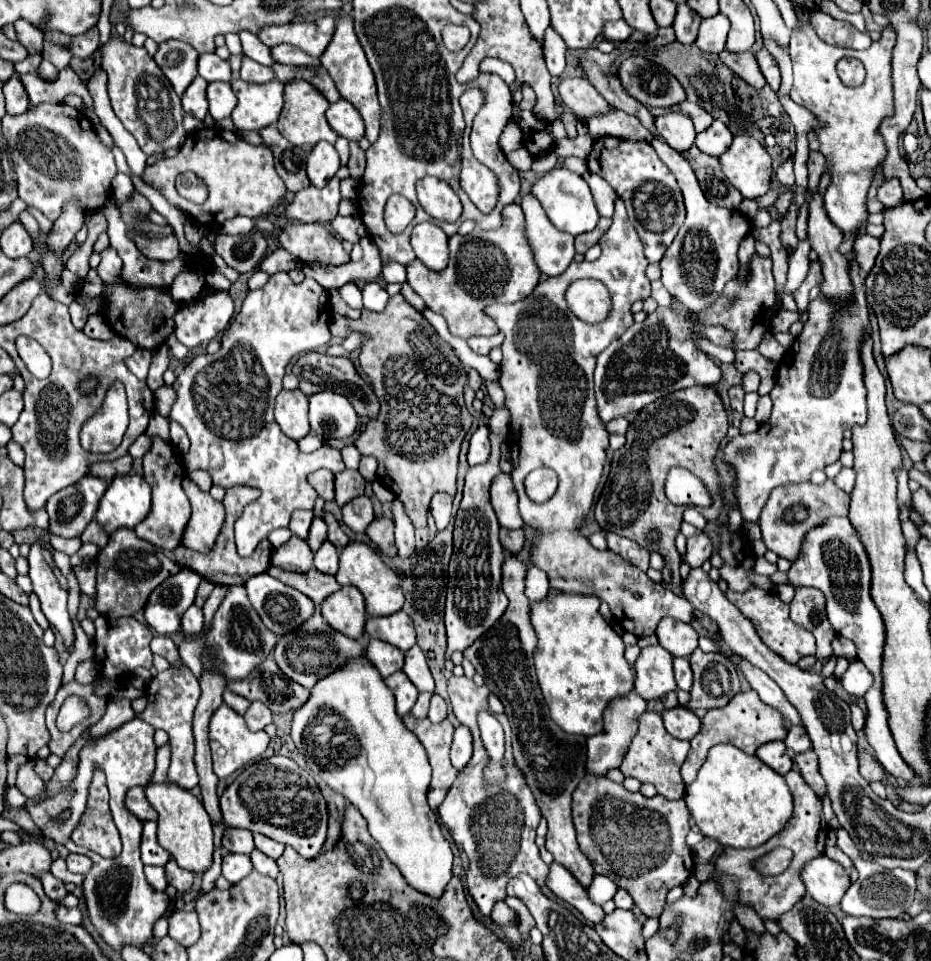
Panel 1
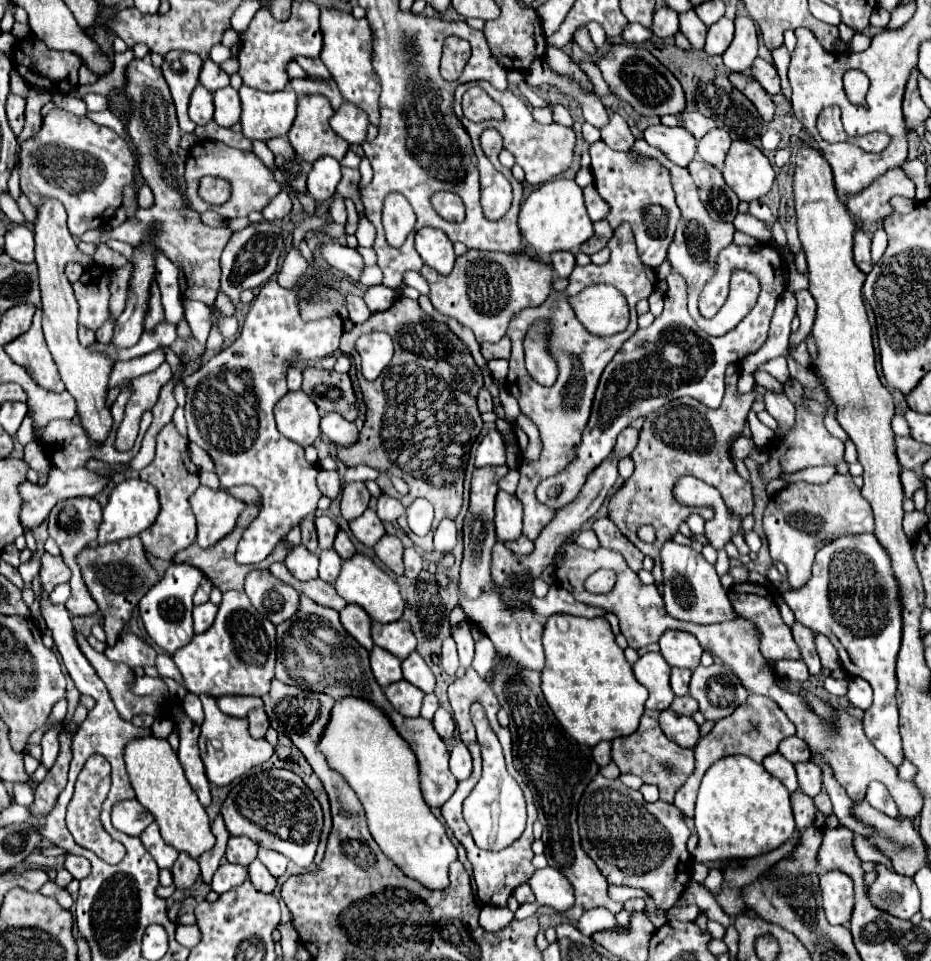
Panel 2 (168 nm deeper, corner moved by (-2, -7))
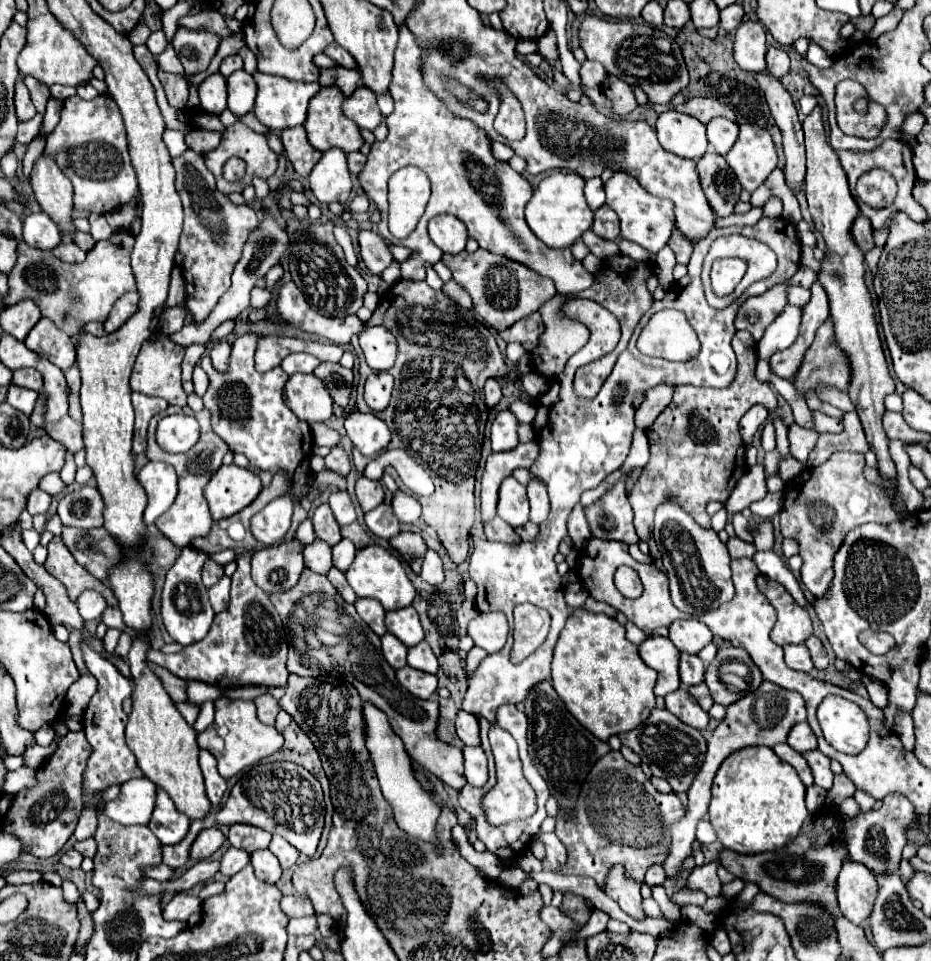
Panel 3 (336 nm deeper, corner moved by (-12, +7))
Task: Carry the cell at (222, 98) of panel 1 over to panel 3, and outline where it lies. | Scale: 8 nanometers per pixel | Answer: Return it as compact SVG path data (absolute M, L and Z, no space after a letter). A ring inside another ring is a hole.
M236 70L226 78L228 82L228 108L236 116L244 116L252 110L254 98L256 98L256 82L254 78L244 72Z

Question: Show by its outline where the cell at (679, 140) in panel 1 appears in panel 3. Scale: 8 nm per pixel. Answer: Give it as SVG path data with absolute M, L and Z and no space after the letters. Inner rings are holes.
M666 110L658 116L656 132L660 144L682 158L698 160L708 150L706 126L688 114Z

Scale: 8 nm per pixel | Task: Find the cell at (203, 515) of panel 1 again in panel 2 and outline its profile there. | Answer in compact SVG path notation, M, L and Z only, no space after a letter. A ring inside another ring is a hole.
M200 486L190 496L190 506L198 522L196 544L210 548L234 530L236 518L246 508L246 502L230 496L224 488L210 490L206 486Z

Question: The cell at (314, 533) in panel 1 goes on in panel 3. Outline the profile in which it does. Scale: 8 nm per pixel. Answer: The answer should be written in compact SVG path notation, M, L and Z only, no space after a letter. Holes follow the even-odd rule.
M334 492L330 494L330 500L328 500L332 512L334 512L334 518L340 526L348 526L356 520L356 512L354 512L354 504L350 500L350 496L346 492Z

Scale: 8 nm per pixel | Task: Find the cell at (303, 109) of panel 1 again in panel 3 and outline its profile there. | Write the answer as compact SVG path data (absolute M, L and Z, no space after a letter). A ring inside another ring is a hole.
M326 86L320 88L310 102L304 128L308 132L308 142L320 152L336 146L348 154L360 150L364 144L360 128L342 114L342 100L344 94L338 86Z

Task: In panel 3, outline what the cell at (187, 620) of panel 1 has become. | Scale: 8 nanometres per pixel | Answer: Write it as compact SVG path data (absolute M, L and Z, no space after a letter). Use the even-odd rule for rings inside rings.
M226 576L208 590L210 604L216 610L216 614L226 610L226 606L228 606L228 592L230 592L230 578L226 578Z

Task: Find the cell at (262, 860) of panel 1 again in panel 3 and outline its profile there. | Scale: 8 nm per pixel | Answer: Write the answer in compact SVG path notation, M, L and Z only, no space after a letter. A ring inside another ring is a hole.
M270 850L254 852L252 866L254 866L256 876L268 884L276 884L282 876L282 866L280 866L280 862L276 862L276 856Z

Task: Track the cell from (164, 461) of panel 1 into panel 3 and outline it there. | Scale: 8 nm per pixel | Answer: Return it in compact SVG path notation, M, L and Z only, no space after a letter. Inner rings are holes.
M202 410L202 412L196 412L192 414L198 422L200 422L200 438L196 442L196 446L192 446L192 450L184 452L184 454L168 454L166 450L162 450L156 442L156 424L158 420L162 418L162 414L154 416L150 420L150 428L148 428L148 450L146 450L146 456L148 460L162 460L162 462L168 462L174 466L176 474L178 474L178 496L174 500L174 504L170 506L168 512L164 512L164 516L160 516L156 520L156 528L166 536L170 538L178 548L184 548L184 546L190 546L190 542L198 536L206 536L210 532L210 526L212 526L212 516L208 512L208 502L204 498L204 484L210 480L210 476L220 468L222 464L222 456L228 452L228 446L224 446L224 440L218 438L212 428L210 428L210 412L208 410Z

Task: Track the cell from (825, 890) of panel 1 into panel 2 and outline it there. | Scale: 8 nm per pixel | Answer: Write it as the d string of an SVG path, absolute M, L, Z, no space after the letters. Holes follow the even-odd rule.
M830 870L822 874L822 898L826 920L834 926L844 926L850 922L854 908L854 888L850 876L838 870Z

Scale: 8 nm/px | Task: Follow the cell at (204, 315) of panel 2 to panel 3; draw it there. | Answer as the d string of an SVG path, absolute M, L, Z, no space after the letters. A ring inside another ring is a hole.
M218 341L213 344L210 350L210 358L212 358L212 364L224 372L226 370L226 360L228 360L228 354L231 354L232 345L226 341Z

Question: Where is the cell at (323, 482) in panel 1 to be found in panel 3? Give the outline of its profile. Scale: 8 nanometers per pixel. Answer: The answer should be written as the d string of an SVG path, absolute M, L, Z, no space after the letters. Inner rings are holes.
M334 446L332 452L330 452L324 460L326 460L326 468L328 468L328 470L338 472L338 474L342 474L342 476L348 476L348 472L350 472L350 468L352 468L348 454L346 454L340 446Z

